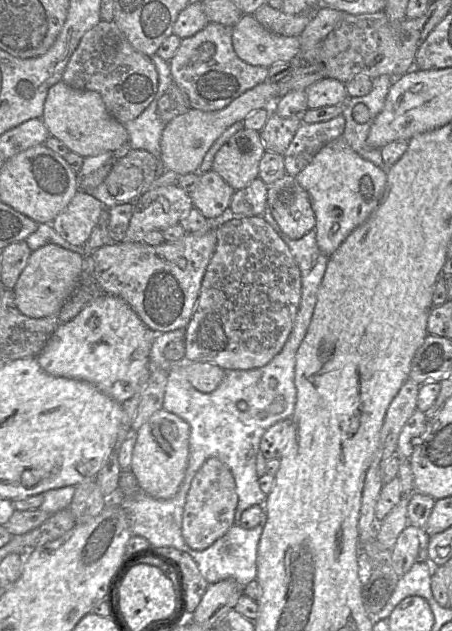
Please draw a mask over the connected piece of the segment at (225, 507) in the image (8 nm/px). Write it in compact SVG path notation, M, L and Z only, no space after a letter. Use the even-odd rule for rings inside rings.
M208 458L192 479L183 512L182 536L187 545L204 550L222 537L234 524L238 503L235 479L230 469L218 458Z

